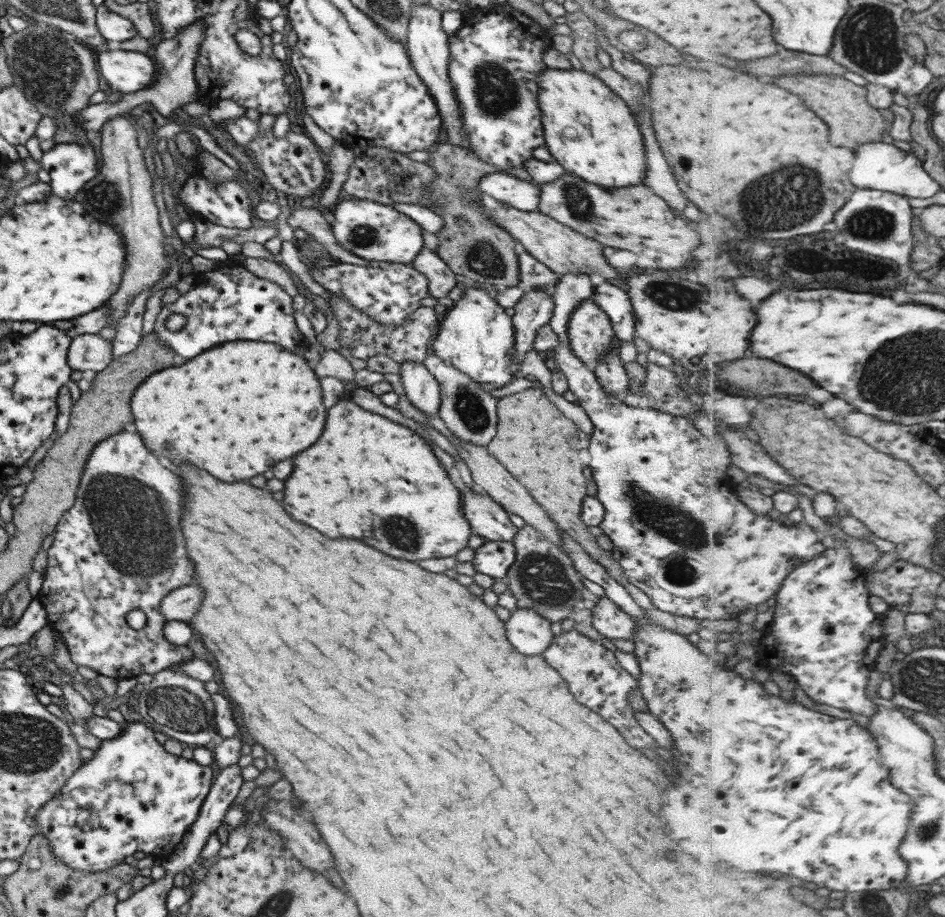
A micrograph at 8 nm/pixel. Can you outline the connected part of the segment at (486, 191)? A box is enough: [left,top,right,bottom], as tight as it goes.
[478,171,540,211]

